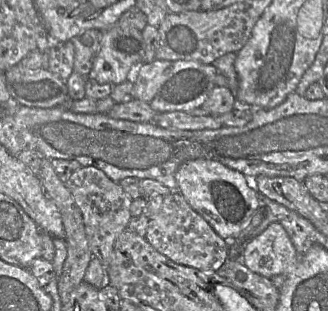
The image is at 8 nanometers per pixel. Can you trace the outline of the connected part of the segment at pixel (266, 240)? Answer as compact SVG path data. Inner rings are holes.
M273 222L262 233L248 242L241 256L241 263L253 273L271 279L276 275L289 273L295 266L298 257L299 255L283 226Z

